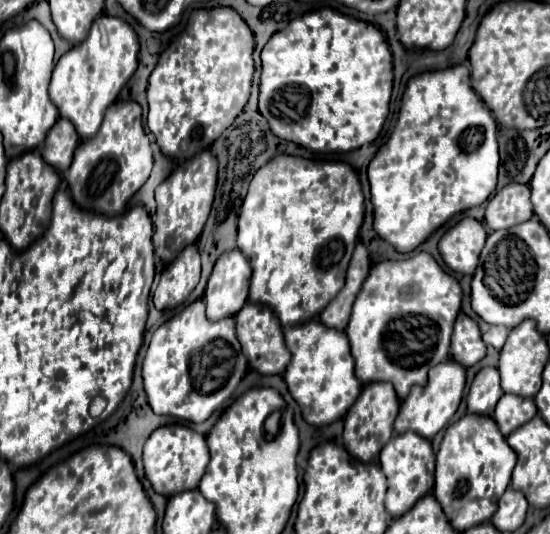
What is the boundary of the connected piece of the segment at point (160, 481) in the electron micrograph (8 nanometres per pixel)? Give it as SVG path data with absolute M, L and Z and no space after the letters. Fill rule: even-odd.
M176 423L176 425L158 427L144 445L146 479L152 483L154 491L164 497L172 497L172 495L176 495L176 491L196 489L206 467L208 467L206 437L186 425Z

